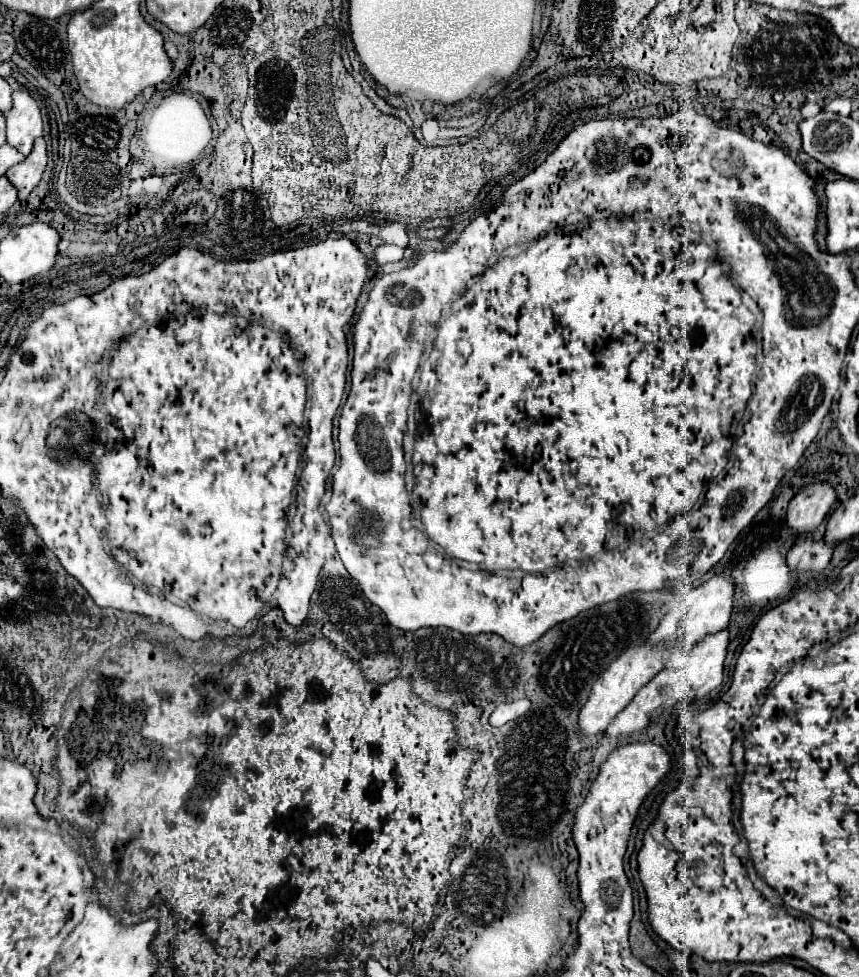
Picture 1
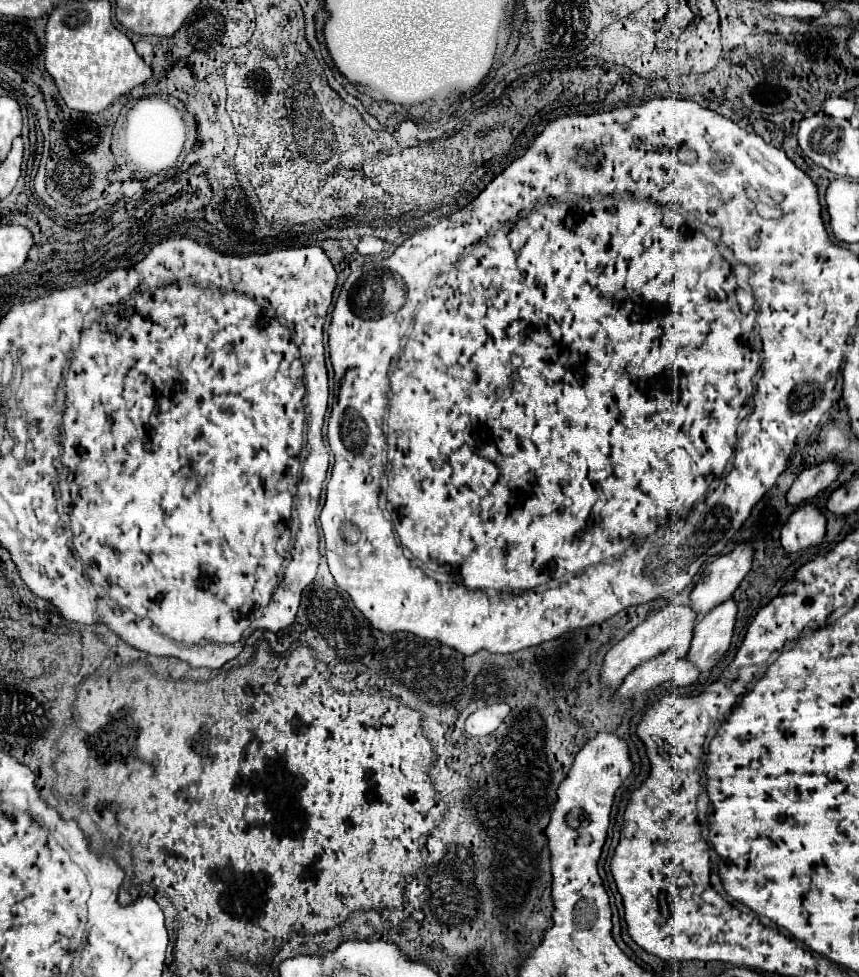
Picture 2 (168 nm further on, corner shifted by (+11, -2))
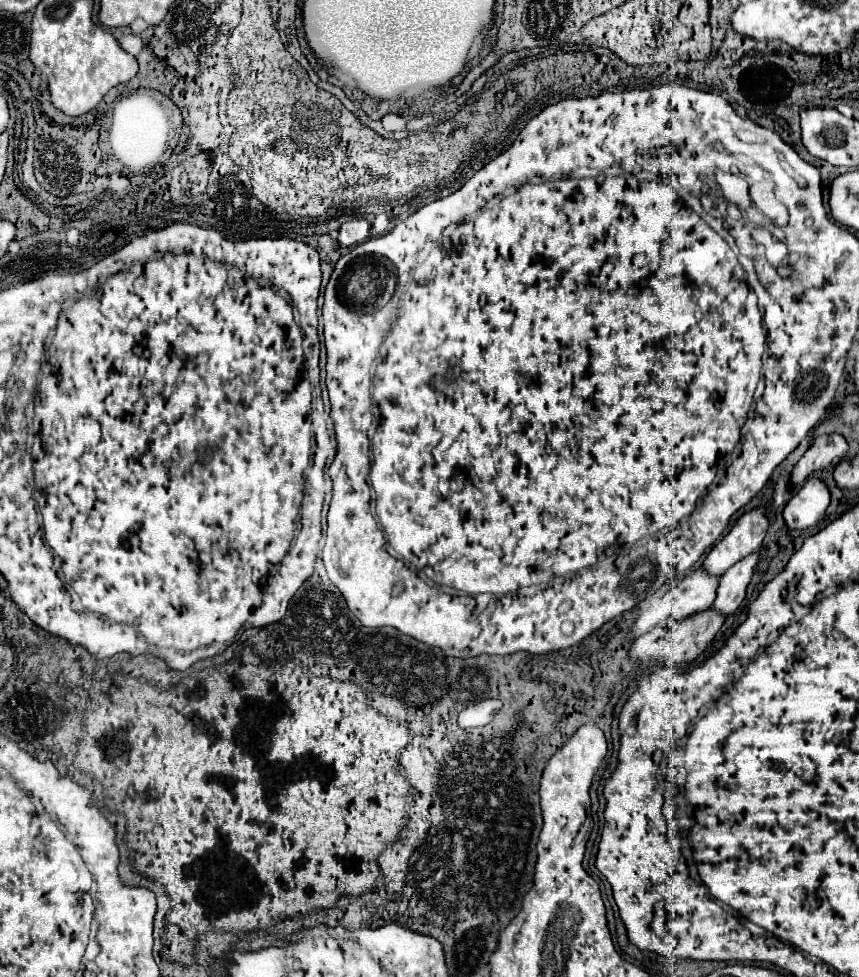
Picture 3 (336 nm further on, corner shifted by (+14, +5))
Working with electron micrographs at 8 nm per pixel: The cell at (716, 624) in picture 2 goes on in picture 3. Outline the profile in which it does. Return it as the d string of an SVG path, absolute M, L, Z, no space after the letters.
M758 551L746 555L740 559L736 565L732 565L722 577L720 577L720 587L718 595L714 601L714 607L724 611L726 615L732 615L732 611L738 609L738 605L746 597L746 587L752 579L754 565L758 563Z

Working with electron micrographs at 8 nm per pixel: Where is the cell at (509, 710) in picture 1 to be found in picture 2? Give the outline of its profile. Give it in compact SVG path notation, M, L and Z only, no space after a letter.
M491 704L487 708L481 708L477 712L473 712L467 722L465 722L465 730L471 736L487 736L491 732L495 732L499 728L499 724L505 720L505 716L509 714L509 706L507 704Z

